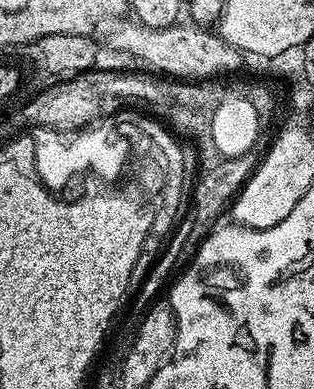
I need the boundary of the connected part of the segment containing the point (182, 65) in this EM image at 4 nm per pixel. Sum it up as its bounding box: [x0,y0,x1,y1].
[110,22,237,81]

